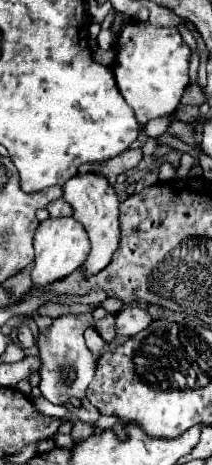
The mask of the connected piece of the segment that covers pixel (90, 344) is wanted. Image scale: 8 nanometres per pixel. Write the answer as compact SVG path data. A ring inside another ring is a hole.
M87 328L85 330L85 342L87 342L87 348L91 350L91 354L95 356L95 362L97 362L99 356L101 356L101 350L105 346L105 342L101 340L101 336L93 328Z

